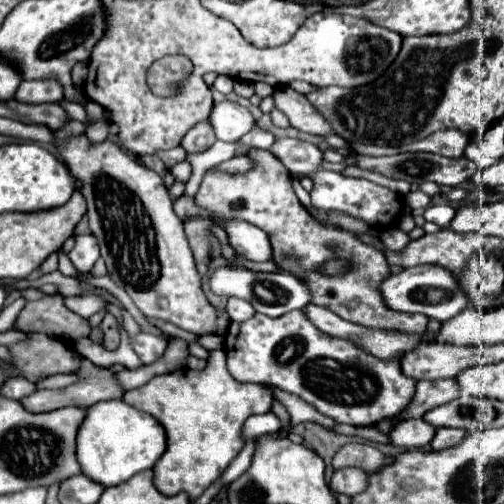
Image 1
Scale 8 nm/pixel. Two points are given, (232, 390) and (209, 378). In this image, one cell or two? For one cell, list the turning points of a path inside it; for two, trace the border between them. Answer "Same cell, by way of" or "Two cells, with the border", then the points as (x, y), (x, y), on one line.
Same cell, by way of (220, 399)

